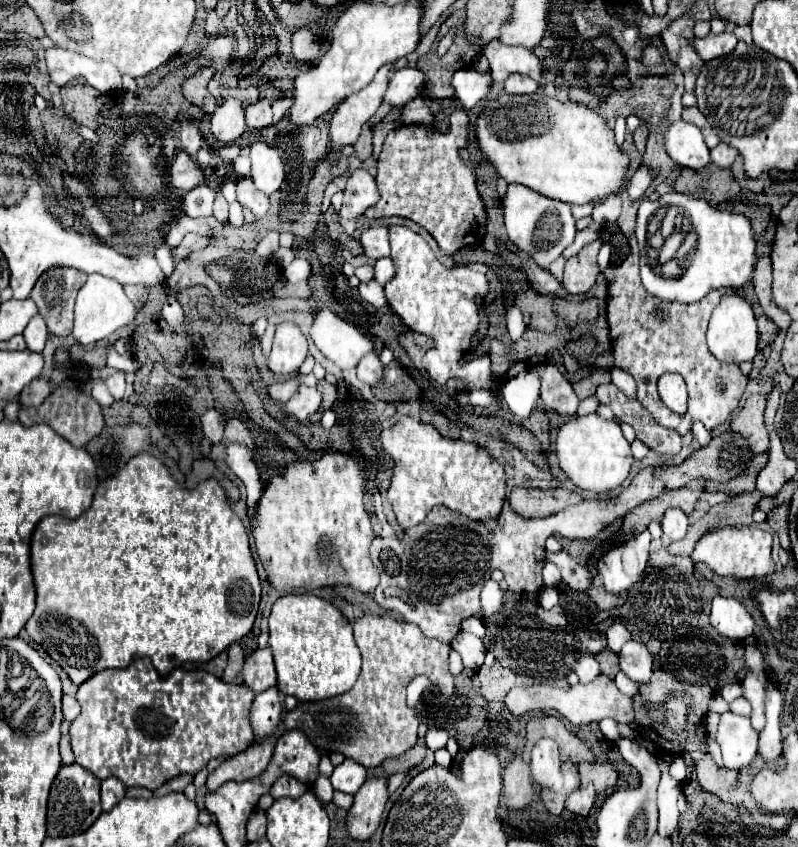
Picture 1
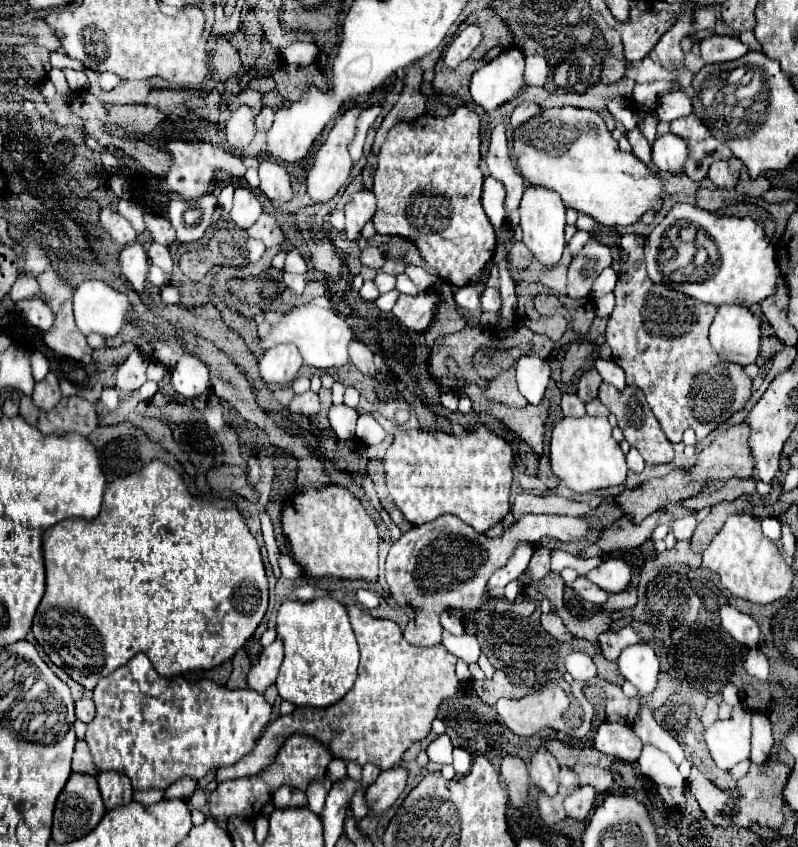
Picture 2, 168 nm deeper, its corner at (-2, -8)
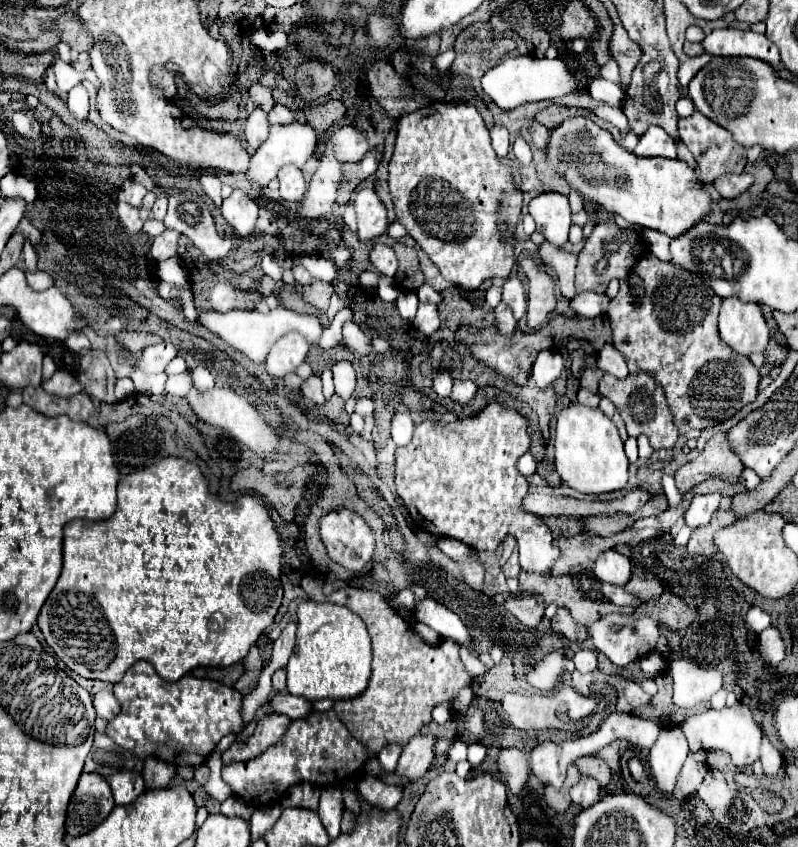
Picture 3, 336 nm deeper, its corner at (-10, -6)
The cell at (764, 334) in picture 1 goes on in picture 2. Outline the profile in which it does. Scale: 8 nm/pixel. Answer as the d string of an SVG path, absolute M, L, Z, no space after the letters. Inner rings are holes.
M764 336L760 356L762 356L764 360L770 360L778 350L782 350L782 342L780 342L776 336Z

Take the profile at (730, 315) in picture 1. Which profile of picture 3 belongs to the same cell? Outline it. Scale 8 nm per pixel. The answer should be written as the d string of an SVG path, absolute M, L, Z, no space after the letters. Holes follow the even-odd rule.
M734 296L722 300L720 336L734 352L744 356L764 352L770 338L760 306L742 302Z

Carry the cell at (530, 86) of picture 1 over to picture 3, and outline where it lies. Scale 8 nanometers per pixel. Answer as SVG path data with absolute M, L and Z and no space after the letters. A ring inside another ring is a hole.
M528 122L528 130L530 130L530 136L532 136L532 144L534 144L540 152L546 152L550 132L548 132L542 124L538 124L538 122Z

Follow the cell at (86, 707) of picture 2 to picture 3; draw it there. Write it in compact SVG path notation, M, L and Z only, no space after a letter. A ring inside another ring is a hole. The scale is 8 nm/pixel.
M104 688L94 696L94 708L96 708L96 714L106 720L112 720L120 712L118 698L114 696L114 692L110 688Z

